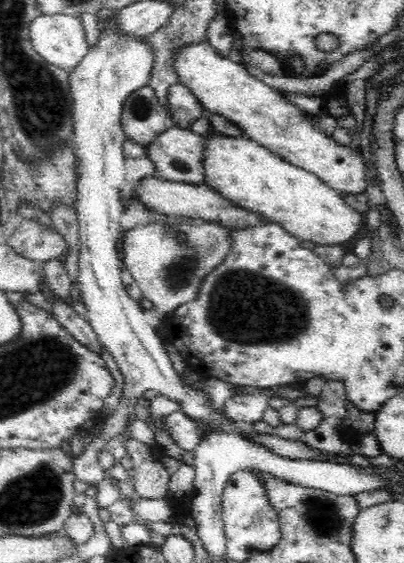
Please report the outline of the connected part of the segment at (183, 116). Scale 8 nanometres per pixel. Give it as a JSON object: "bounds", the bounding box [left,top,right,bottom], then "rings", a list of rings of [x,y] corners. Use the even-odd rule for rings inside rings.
{"bounds":[167,83,205,129],"rings":[[[182,83],[173,84],[167,94],[169,110],[171,110],[172,119],[170,124],[190,129],[205,112],[196,98],[196,95]]]}

